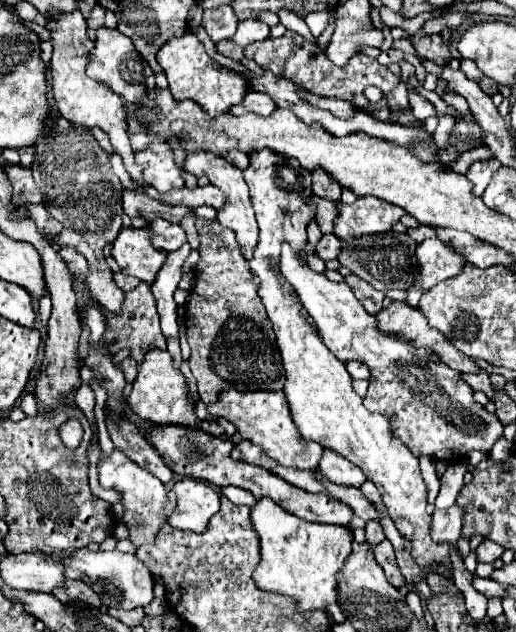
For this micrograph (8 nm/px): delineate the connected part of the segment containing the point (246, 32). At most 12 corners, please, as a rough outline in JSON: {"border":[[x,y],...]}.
{"border":[[260,20],[238,24],[234,42],[240,46],[266,40],[270,26]]}

